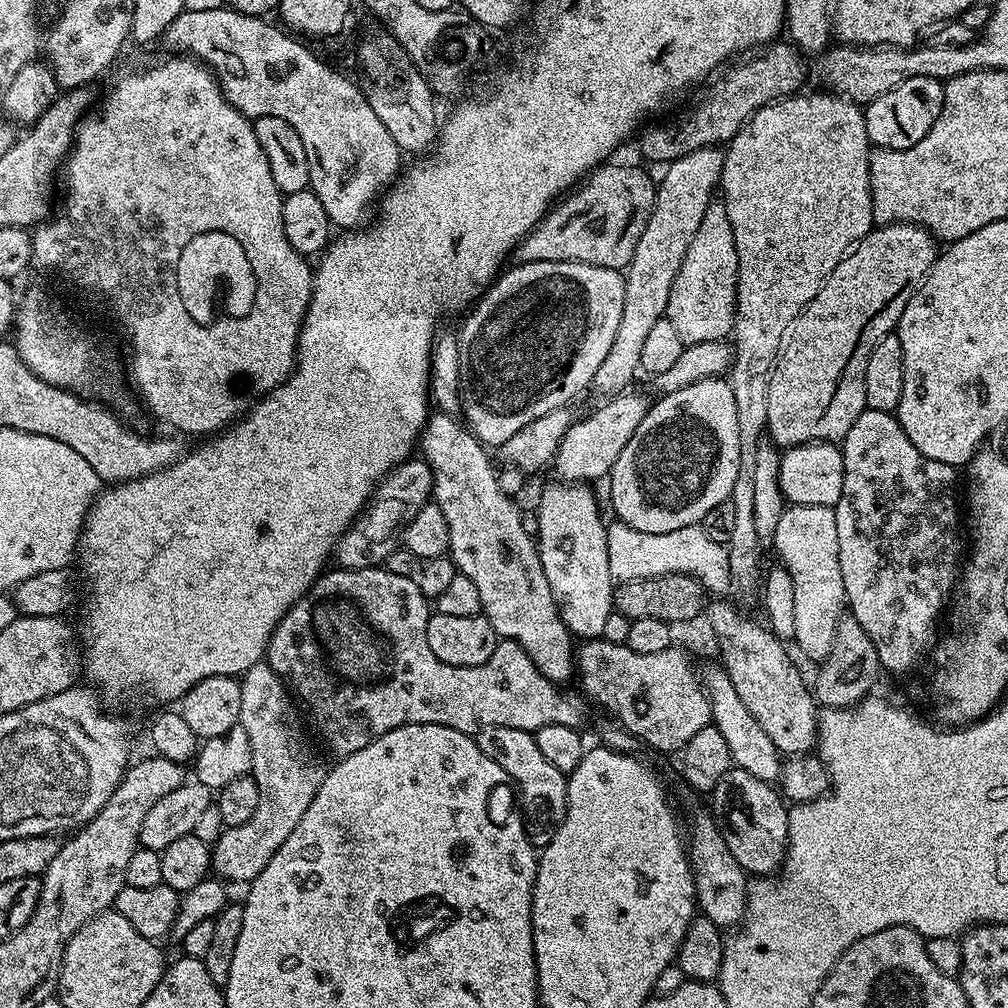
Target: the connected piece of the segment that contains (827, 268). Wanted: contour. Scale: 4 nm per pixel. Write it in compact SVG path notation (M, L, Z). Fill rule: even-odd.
M831 91L812 92L809 96L797 94L782 100L775 100L764 108L759 108L748 121L736 132L735 138L727 141L723 149L724 165L718 185L719 191L724 191L722 203L726 206L726 214L730 214L730 226L734 230L734 246L738 250L738 282L736 283L736 321L732 324L731 335L736 336L734 343L734 355L732 367L727 373L726 379L734 390L734 407L738 410L738 446L740 447L740 469L738 478L734 482L734 490L731 494L732 505L734 506L734 534L730 534L730 542L727 545L730 560L730 574L734 585L739 588L752 588L761 583L762 567L760 568L760 547L762 541L758 530L754 530L754 454L758 454L758 446L765 437L768 426L766 409L770 403L770 378L772 367L776 365L776 358L788 335L790 322L798 318L798 314L822 290L826 278L838 266L838 262L844 259L849 252L855 248L857 242L862 239L874 227L872 218L872 195L870 194L870 141L866 134L866 122L864 121L864 108L847 98L841 98Z

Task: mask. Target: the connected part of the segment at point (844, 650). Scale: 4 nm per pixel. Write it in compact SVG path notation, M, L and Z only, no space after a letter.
M851 614L841 615L836 627L834 646L830 646L830 654L819 661L820 673L814 683L814 699L817 705L826 708L851 708L860 703L865 696L873 691L876 684L876 675L881 675L878 650L874 650L874 642L862 630L855 617Z

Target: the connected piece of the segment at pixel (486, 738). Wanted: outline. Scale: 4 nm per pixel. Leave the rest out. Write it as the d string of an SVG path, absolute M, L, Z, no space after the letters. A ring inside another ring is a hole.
M494 726L481 728L474 736L478 750L486 754L511 778L515 791L520 791L518 811L524 822L524 832L536 846L543 846L552 841L554 835L564 821L568 809L568 777L558 770L558 766L550 766L546 757L538 750L535 735L526 730L518 730L510 726Z

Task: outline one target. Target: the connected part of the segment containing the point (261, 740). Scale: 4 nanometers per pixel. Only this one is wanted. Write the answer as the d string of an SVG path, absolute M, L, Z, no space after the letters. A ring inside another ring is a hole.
M260 661L244 672L240 681L239 723L250 740L250 775L258 782L258 807L250 822L225 828L218 842L211 845L211 871L225 882L233 880L244 886L266 870L266 862L278 854L302 814L310 810L310 802L314 802L314 794L318 794L318 786L322 786L326 768L304 750L293 699L277 673L265 661Z

